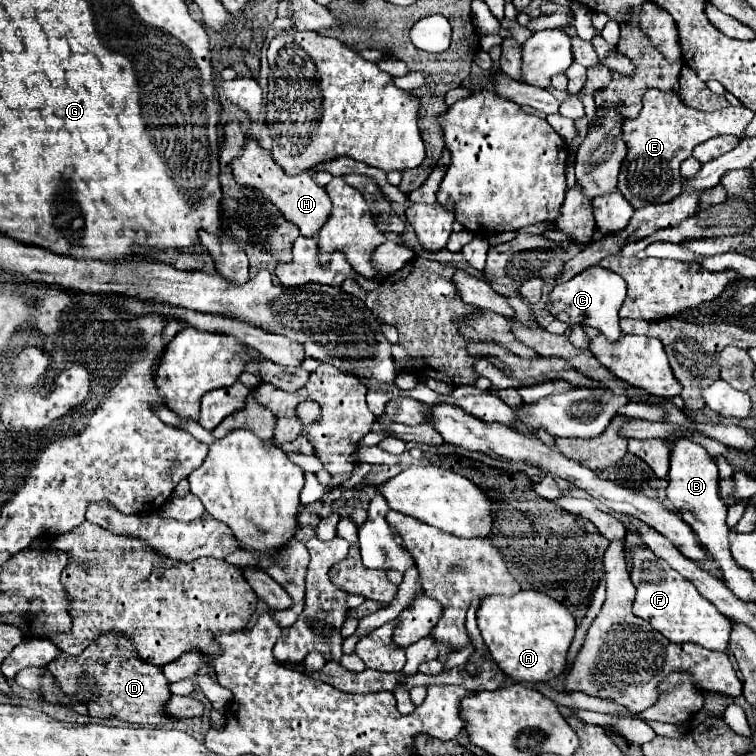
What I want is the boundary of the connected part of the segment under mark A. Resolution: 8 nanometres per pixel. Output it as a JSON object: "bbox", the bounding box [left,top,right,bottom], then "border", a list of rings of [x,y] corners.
{"bbox":[477,591,575,683],"border":[[[519,591],[513,597],[501,597],[501,595],[487,597],[477,609],[477,625],[481,629],[485,645],[491,651],[493,661],[501,667],[501,671],[513,677],[515,681],[529,681],[529,683],[549,681],[565,669],[567,651],[575,635],[575,617],[561,603],[537,591]]]}

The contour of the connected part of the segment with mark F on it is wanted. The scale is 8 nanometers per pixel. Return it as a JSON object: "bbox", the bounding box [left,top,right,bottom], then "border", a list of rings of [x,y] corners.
{"bbox":[631,547,731,651],"border":[[[647,547],[631,549],[631,583],[637,589],[633,603],[633,613],[651,623],[661,635],[673,643],[697,643],[705,649],[727,651],[727,641],[731,633],[731,621],[709,603],[691,581],[683,579],[675,569],[671,569],[661,557],[657,557]]]}

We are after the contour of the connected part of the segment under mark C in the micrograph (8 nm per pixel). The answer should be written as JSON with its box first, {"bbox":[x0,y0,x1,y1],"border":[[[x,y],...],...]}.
{"bbox":[549,265,627,341],"border":[[[593,265],[593,267],[587,267],[585,271],[577,273],[573,279],[553,287],[553,291],[549,295],[549,311],[567,325],[571,325],[571,323],[589,325],[589,327],[599,329],[609,341],[615,341],[623,335],[619,329],[617,313],[625,301],[625,291],[627,291],[627,285],[621,275],[617,275],[609,269],[603,269],[601,265]]]}

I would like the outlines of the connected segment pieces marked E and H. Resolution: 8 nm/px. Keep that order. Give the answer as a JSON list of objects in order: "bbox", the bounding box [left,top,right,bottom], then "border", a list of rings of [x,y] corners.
[{"bbox":[617,89,753,207],"border":[[[649,89],[643,95],[643,109],[637,119],[625,119],[623,139],[629,147],[627,159],[619,171],[617,189],[635,207],[645,207],[647,203],[669,203],[683,189],[683,177],[679,175],[679,165],[683,159],[691,157],[693,149],[705,143],[709,137],[735,135],[741,137],[745,125],[751,121],[753,113],[747,107],[723,107],[719,111],[699,111],[687,107],[675,91]]]},{"bbox":[231,137,331,237],"border":[[[247,137],[241,155],[237,159],[233,159],[231,167],[233,167],[235,181],[239,185],[261,189],[281,209],[283,217],[291,219],[291,223],[295,223],[299,227],[301,235],[307,235],[307,237],[317,235],[319,229],[323,227],[323,223],[327,221],[327,215],[331,211],[331,201],[329,201],[329,195],[325,193],[325,189],[313,179],[313,171],[301,171],[297,175],[287,175],[275,163],[271,153],[259,145],[257,139]]]}]

